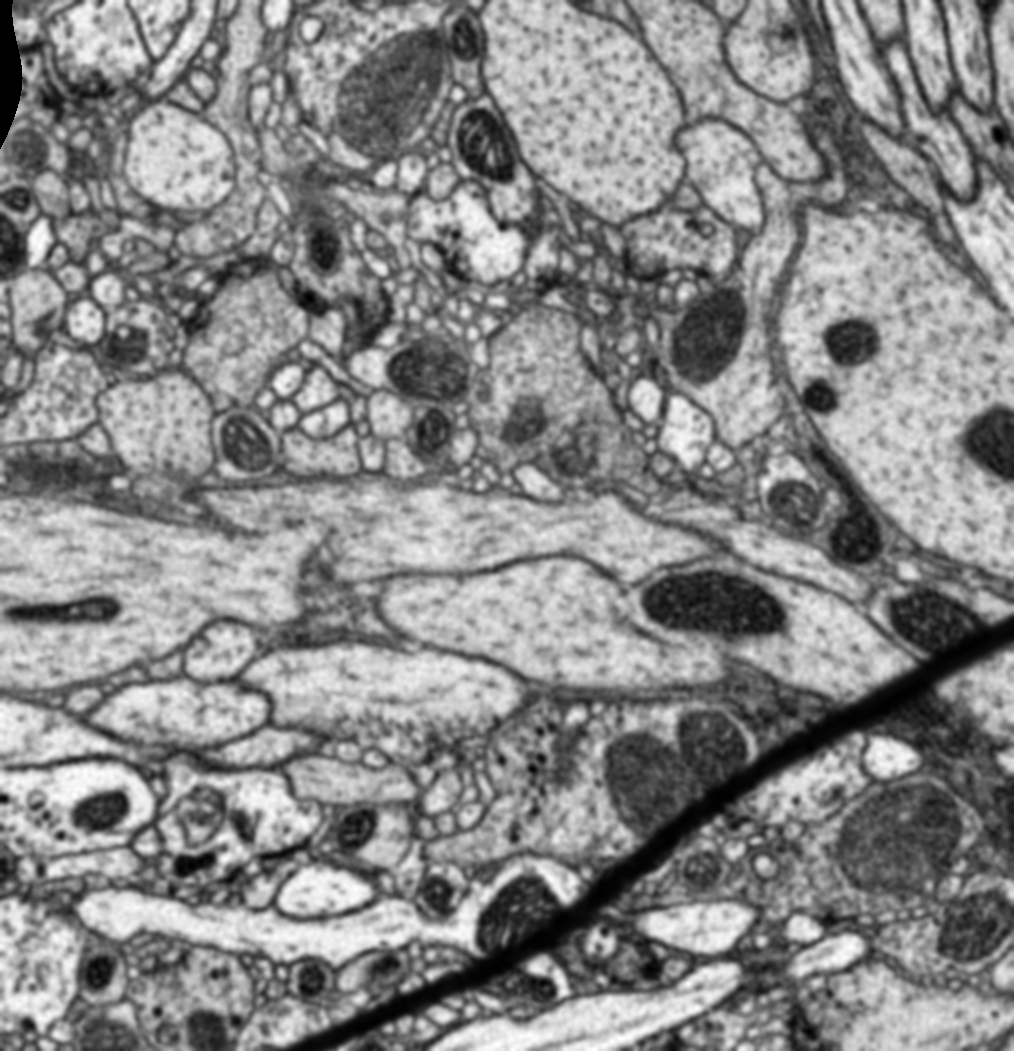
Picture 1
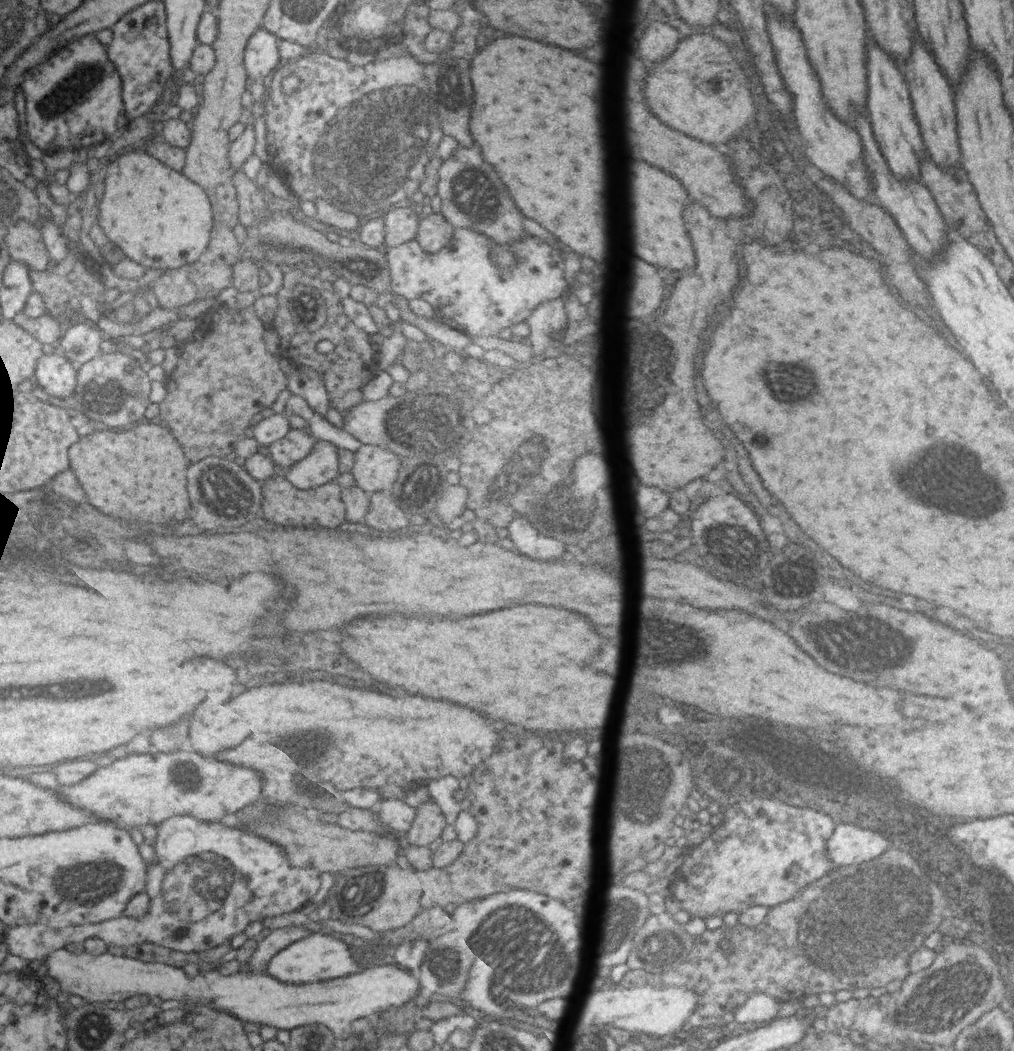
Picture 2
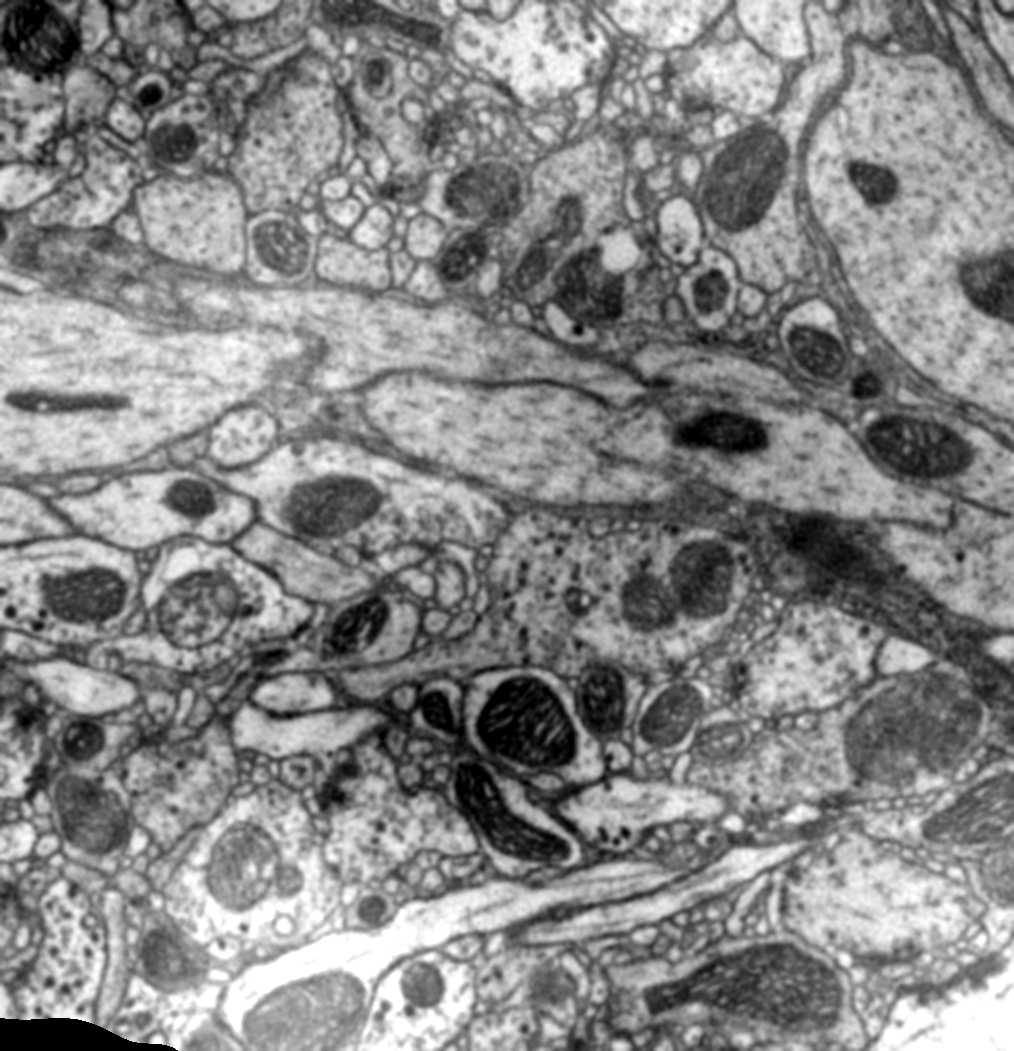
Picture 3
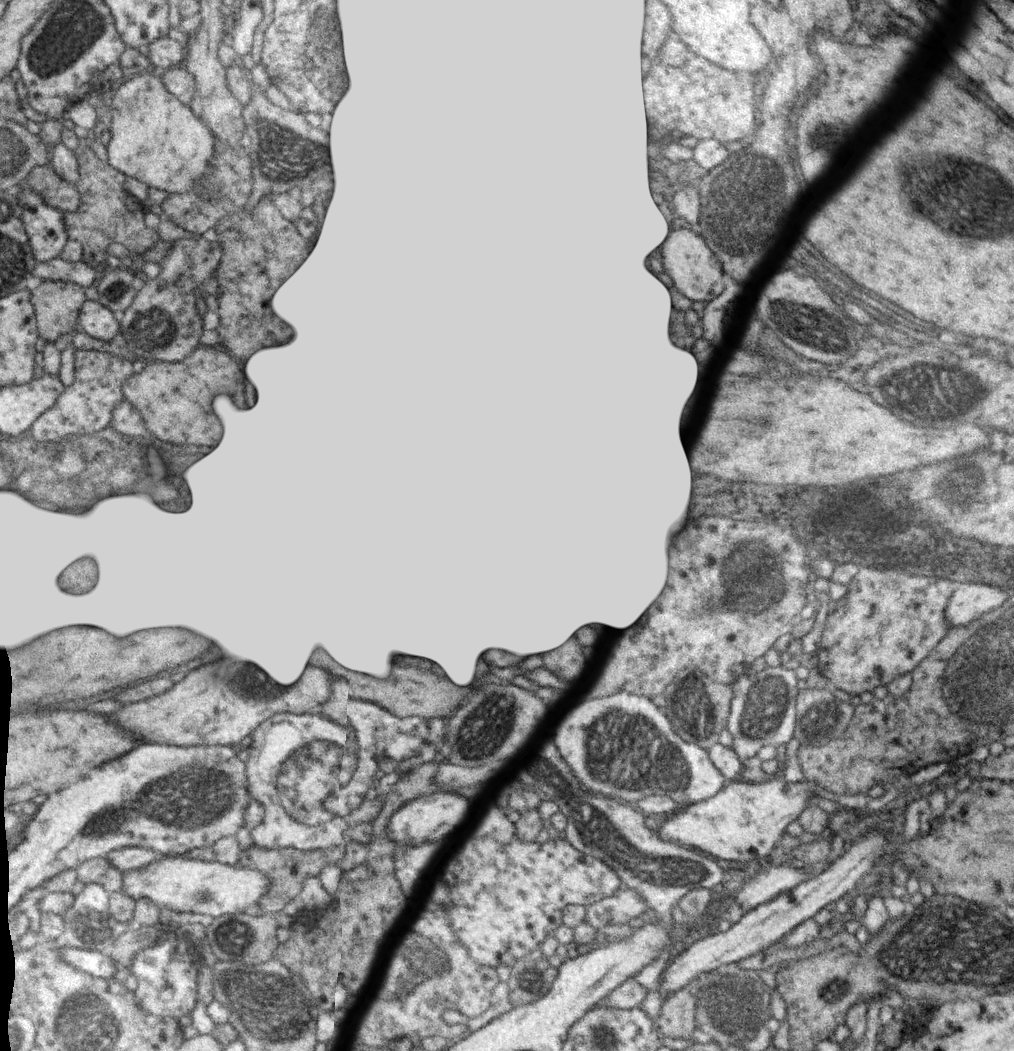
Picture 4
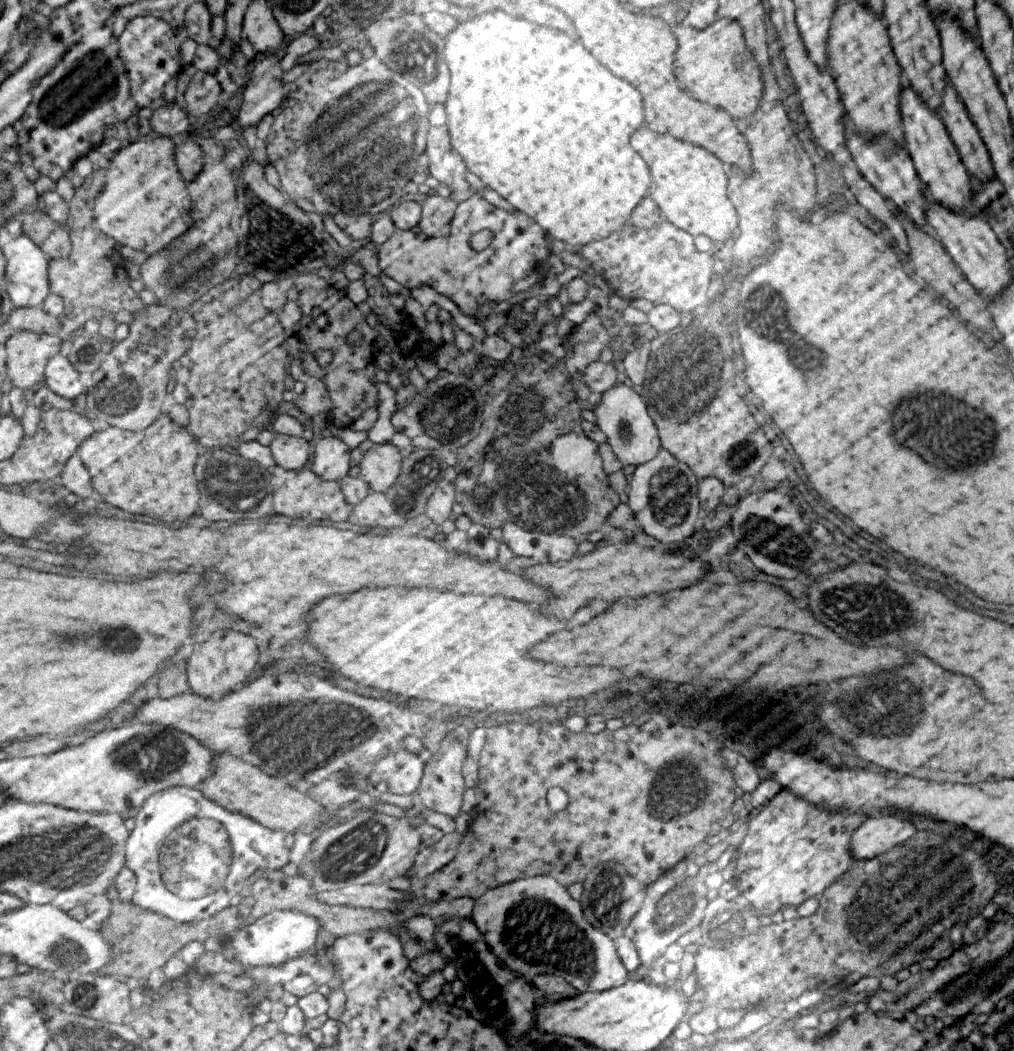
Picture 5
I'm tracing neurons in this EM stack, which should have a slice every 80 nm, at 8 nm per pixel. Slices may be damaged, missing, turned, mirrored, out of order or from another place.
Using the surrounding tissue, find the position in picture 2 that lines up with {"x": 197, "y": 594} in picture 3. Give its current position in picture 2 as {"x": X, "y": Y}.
{"x": 195, "y": 872}

